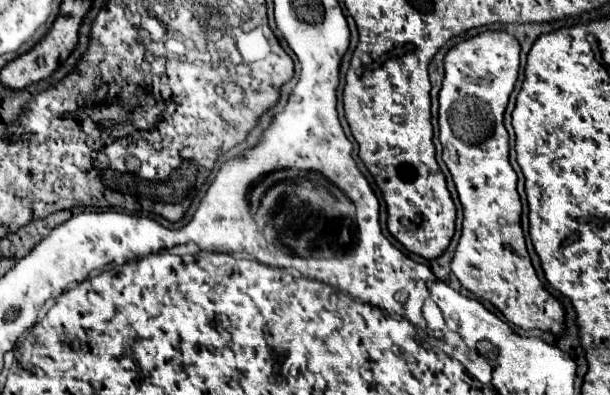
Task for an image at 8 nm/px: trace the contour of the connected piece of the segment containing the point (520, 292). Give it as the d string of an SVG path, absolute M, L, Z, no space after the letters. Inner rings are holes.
M487 30L455 44L445 54L443 66L445 78L439 92L439 140L443 144L443 162L453 176L465 212L463 234L457 244L451 270L463 288L477 298L491 302L515 326L523 330L539 328L553 336L561 336L565 332L565 308L545 290L527 254L521 230L521 202L515 188L517 174L509 164L509 136L503 126L503 112L519 74L519 42L507 32Z

